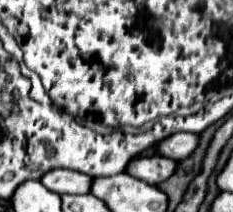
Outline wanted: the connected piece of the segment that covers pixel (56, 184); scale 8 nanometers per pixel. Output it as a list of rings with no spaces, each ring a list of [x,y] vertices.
[[[61,169],[61,171],[45,173],[41,183],[57,195],[85,195],[85,193],[91,193],[93,177],[79,171]]]

